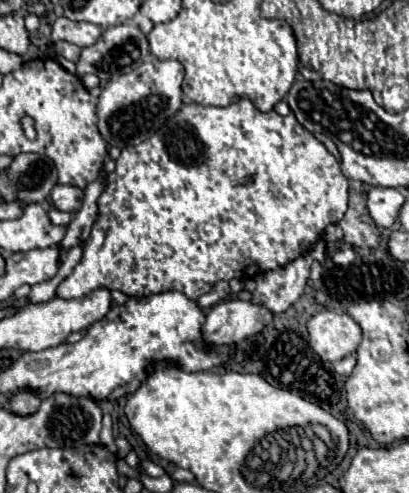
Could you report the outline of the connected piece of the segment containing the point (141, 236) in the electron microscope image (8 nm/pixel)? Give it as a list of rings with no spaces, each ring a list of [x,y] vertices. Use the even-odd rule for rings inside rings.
[[[241,98],[239,102],[233,102],[225,108],[181,104],[177,116],[165,120],[165,124],[147,142],[135,148],[121,150],[121,156],[115,160],[115,170],[113,174],[107,176],[107,186],[97,200],[99,214],[93,224],[89,240],[83,242],[83,258],[75,266],[73,274],[59,284],[57,296],[69,300],[69,298],[85,296],[97,288],[107,288],[107,290],[119,290],[133,298],[177,290],[183,292],[187,298],[197,300],[201,294],[207,294],[213,288],[213,284],[219,280],[231,280],[231,278],[249,280],[259,272],[283,268],[295,258],[307,254],[311,246],[323,236],[323,230],[329,224],[337,224],[343,218],[347,210],[347,186],[349,180],[343,176],[341,166],[333,158],[333,154],[307,128],[303,128],[293,114],[281,116],[275,110],[259,112],[247,98]]]

